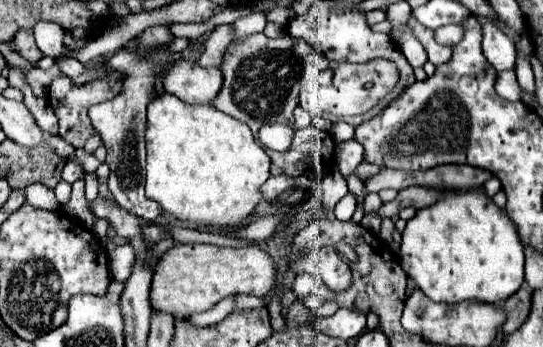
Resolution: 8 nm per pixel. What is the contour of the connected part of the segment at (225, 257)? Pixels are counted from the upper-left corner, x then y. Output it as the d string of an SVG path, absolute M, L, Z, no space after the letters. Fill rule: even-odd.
M176 244L160 260L150 288L152 308L170 316L192 316L210 310L222 298L240 292L268 296L276 292L276 264L268 252L258 246L222 248L212 244Z

